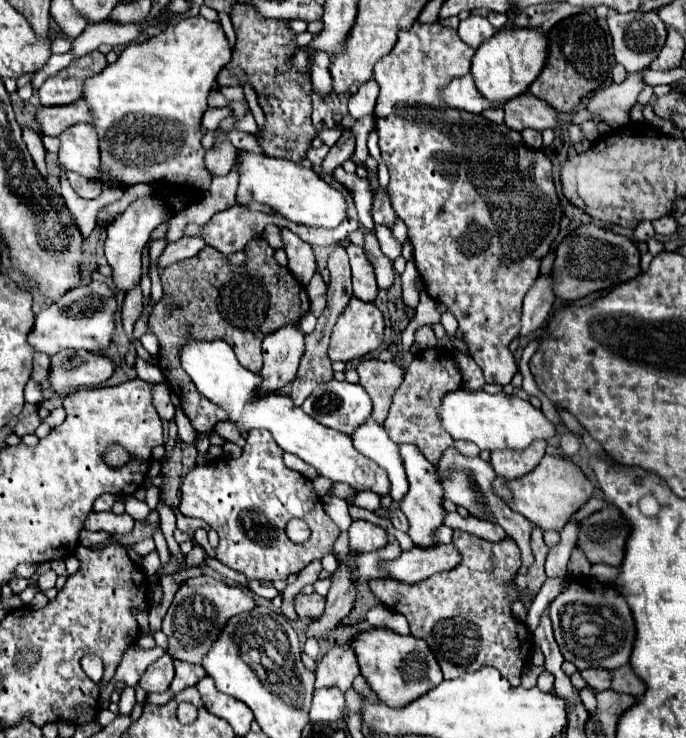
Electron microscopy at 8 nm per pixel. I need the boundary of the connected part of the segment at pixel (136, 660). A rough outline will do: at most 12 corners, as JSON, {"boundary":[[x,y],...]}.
{"boundary":[[130,647],[118,665],[116,681],[136,687],[140,675],[164,655],[162,647]]}

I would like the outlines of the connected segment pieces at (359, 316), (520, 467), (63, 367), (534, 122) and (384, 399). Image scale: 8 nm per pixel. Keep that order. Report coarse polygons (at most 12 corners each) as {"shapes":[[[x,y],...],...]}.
{"shapes":[[[352,297],[334,325],[332,363],[378,349],[384,319]],[[546,441],[530,447],[492,451],[498,477],[526,475],[544,457]],[[58,351],[50,357],[50,389],[66,397],[114,373],[104,355]],[[528,93],[504,105],[512,131],[556,127],[556,111]],[[362,361],[360,385],[374,403],[372,417],[384,423],[392,395],[402,383],[394,361]]]}

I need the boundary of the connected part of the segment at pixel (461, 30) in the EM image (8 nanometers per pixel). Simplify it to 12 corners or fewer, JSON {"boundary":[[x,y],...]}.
{"boundary":[[484,17],[460,21],[460,39],[478,49],[496,33]]}

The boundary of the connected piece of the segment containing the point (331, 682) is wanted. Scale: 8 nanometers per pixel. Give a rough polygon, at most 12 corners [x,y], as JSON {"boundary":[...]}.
{"boundary":[[332,647],[316,667],[316,689],[346,693],[360,669],[352,649]]}

